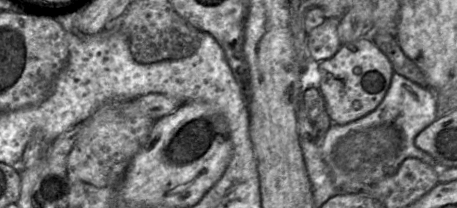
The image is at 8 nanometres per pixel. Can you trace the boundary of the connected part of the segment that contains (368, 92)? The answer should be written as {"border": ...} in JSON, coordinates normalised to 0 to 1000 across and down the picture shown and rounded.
{"border":[[[807,178],[748,212],[729,274],[696,298],[694,327],[713,543],[735,601],[761,596],[821,529],[840,476],[862,356],[853,288]]]}

